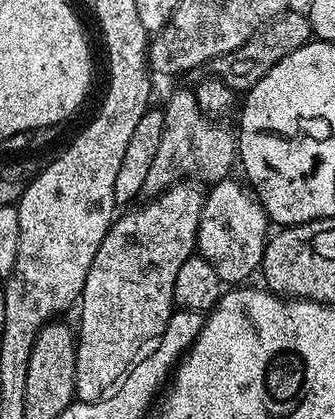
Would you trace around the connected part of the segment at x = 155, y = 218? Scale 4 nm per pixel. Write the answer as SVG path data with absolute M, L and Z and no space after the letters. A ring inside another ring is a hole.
M182 182L172 184L166 192L146 199L146 204L138 203L116 217L112 226L107 230L95 258L91 262L91 270L87 270L87 282L81 291L79 309L81 308L81 325L76 325L75 335L77 338L77 353L75 354L75 390L77 400L100 400L116 385L117 381L150 351L152 345L156 344L157 339L163 334L163 330L169 325L169 319L173 316L175 305L173 302L173 291L175 290L175 278L179 275L179 266L187 262L189 256L194 255L197 247L197 231L199 230L199 214L205 201L202 189L197 189L198 185L193 182Z

